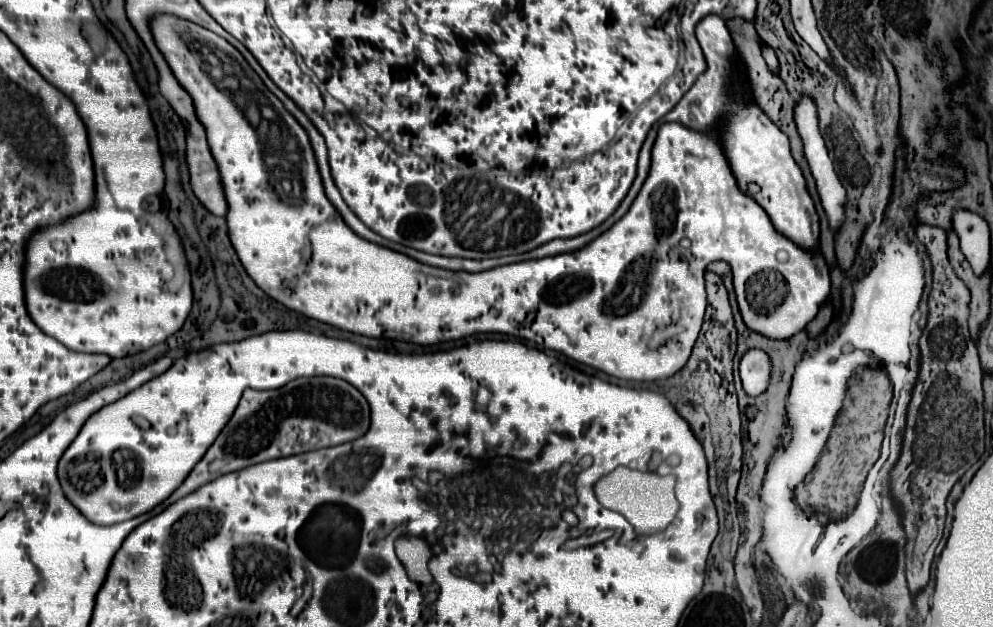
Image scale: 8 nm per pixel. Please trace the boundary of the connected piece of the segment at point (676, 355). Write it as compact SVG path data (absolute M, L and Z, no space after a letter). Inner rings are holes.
M156 15L154 23L152 23L152 31L154 31L154 39L158 43L158 49L166 55L166 61L170 63L170 69L174 71L176 79L182 81L182 87L186 87L186 91L190 91L192 99L194 99L194 107L198 111L198 119L202 119L202 125L206 127L206 135L210 139L210 151L212 155L218 159L220 171L222 171L222 185L226 187L226 201L230 201L230 211L226 215L228 219L228 229L230 229L230 239L232 245L242 261L242 265L246 267L248 275L256 281L256 285L260 289L264 289L272 299L280 301L282 305L286 305L292 311L300 311L306 317L318 319L322 323L334 325L338 329L346 329L352 333L360 333L370 338L386 337L389 339L396 339L397 341L404 340L405 342L418 343L418 345L432 345L432 343L440 343L440 341L448 341L448 339L460 339L460 337L468 337L472 333L506 333L506 335L514 335L520 339L528 339L534 341L540 347L548 347L552 351L564 353L566 357L572 357L584 365L590 365L594 369L600 369L612 377L618 379L628 379L628 381L656 381L656 379L666 379L670 375L674 375L676 371L680 371L692 351L692 345L700 333L700 325L703 323L704 314L707 306L707 293L704 283L704 271L708 267L708 263L712 261L726 261L731 267L734 291L738 305L740 305L740 313L742 319L746 323L748 329L766 335L770 339L790 339L796 333L804 331L808 327L810 321L814 321L814 317L818 315L820 307L828 301L830 297L830 269L824 261L824 257L820 253L806 253L802 251L798 245L794 245L790 239L786 239L784 235L780 235L766 211L748 195L744 195L742 191L738 191L736 179L726 163L726 157L722 155L722 147L718 147L718 143L714 143L714 139L710 139L710 135L698 135L694 131L686 131L684 127L678 127L676 123L666 123L660 127L656 143L652 147L652 167L650 167L650 175L646 179L646 183L642 185L642 191L638 193L638 199L634 199L630 211L618 221L614 223L614 227L610 231L606 231L602 237L598 237L594 243L588 243L586 247L582 247L582 251L574 251L570 255L556 255L556 257L546 257L546 259L536 259L536 261L522 261L522 263L512 263L512 265L502 265L502 267L494 267L488 271L480 271L480 273L456 273L456 271L448 271L448 269L438 269L438 267L430 267L424 265L420 261L414 261L408 255L402 255L398 251L380 247L376 243L370 243L362 237L358 237L346 223L344 219L340 219L342 215L334 209L334 205L330 203L330 199L324 193L324 185L322 185L322 177L316 165L316 157L314 157L314 149L310 145L308 133L304 131L304 127L294 119L294 115L290 115L286 111L286 107L282 105L282 101L278 97L274 97L274 93L270 93L270 89L262 83L262 79L254 73L252 67L248 67L246 59L238 53L238 49L234 49L226 39L218 37L216 33L194 25L194 23L186 23L182 19L174 19L172 15ZM786 253L786 261L780 261L778 255ZM660 325L678 325L680 333L674 335L664 347L660 349L652 349L650 339L654 335L654 331Z

